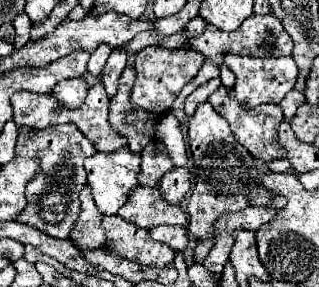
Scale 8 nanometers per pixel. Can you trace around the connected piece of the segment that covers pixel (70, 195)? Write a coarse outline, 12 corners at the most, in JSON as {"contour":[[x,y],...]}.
{"contour":[[73,125],[21,127],[41,161],[17,221],[67,239],[93,143]]}

